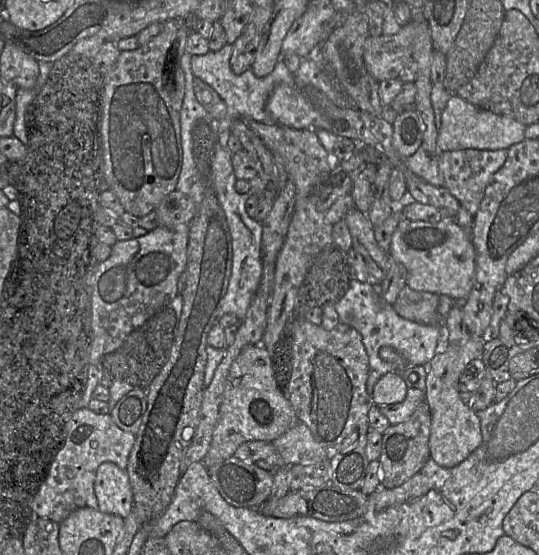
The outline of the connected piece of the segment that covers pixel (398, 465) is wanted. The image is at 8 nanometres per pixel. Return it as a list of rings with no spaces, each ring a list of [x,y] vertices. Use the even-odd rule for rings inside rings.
[[[421,402],[413,414],[404,422],[391,425],[382,434],[381,488],[393,489],[401,486],[414,476],[430,458],[429,437],[431,433],[431,414],[427,402]]]

